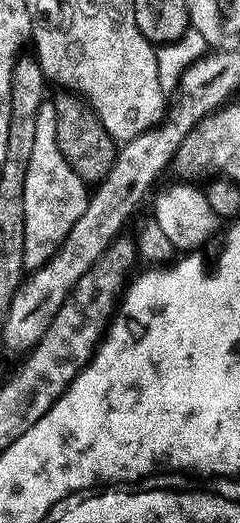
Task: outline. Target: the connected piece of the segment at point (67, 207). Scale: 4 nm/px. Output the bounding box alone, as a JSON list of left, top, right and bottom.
[23,102,90,269]

